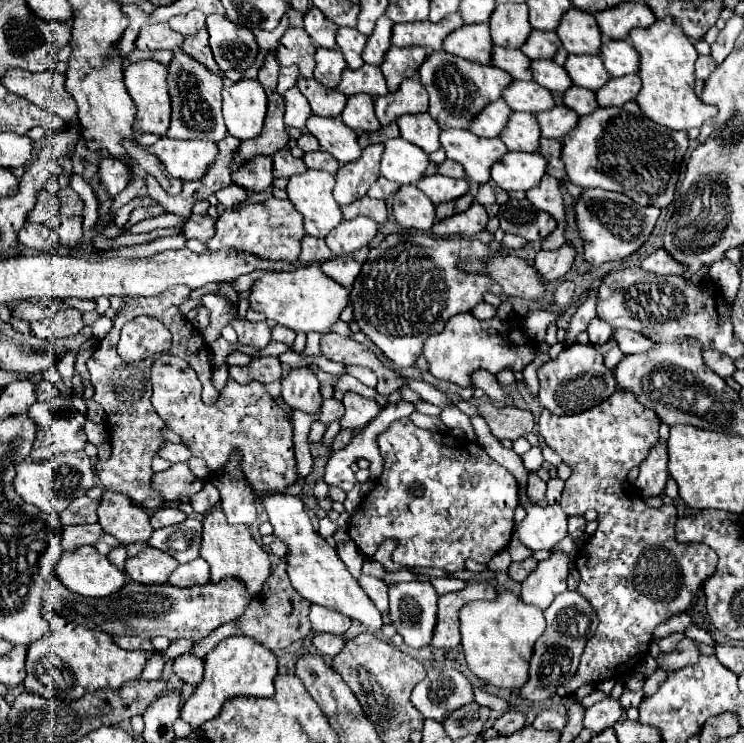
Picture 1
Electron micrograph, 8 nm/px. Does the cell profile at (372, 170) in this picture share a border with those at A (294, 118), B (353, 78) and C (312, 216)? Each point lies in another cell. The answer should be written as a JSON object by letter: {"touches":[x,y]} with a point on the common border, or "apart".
{"A":"apart","B":"apart","C":{"touches":[332,193]}}

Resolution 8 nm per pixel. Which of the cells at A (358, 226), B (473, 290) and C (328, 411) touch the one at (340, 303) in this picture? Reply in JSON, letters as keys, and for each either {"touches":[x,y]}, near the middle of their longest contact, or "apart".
{"A":"apart","B":{"touches":[349,297]},"C":"apart"}

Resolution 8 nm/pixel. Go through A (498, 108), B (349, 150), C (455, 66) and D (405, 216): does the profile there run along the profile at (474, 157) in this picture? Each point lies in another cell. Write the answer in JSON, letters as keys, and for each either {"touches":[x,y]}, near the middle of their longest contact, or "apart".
{"A":{"touches":[482,136]},"B":"apart","C":{"touches":[455,128]},"D":"apart"}

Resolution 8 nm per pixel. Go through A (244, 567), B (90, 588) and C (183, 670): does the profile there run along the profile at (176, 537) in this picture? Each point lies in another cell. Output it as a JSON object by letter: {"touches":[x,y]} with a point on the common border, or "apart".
{"A":{"touches":[201,538]},"B":"apart","C":"apart"}

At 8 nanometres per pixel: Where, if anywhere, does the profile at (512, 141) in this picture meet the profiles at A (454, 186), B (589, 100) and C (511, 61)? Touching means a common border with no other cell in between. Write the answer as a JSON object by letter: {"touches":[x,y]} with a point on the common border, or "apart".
{"A":"apart","B":"apart","C":"apart"}

